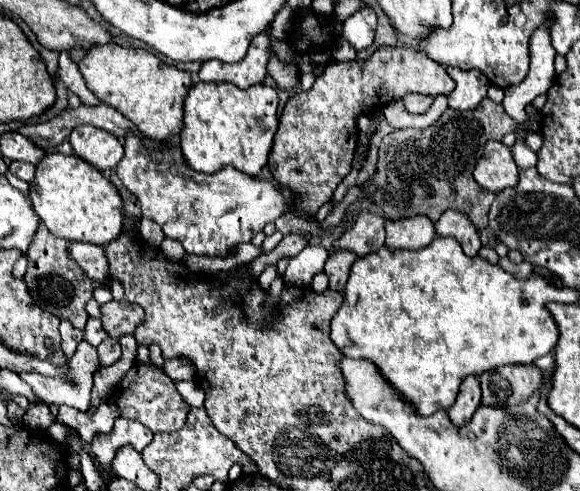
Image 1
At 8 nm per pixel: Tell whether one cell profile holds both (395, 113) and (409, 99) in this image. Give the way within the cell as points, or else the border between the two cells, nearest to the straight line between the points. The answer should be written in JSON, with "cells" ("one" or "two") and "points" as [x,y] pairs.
{"cells":"two","points":[[402,99],[404,108],[408,112],[422,114],[432,105],[433,97]]}

